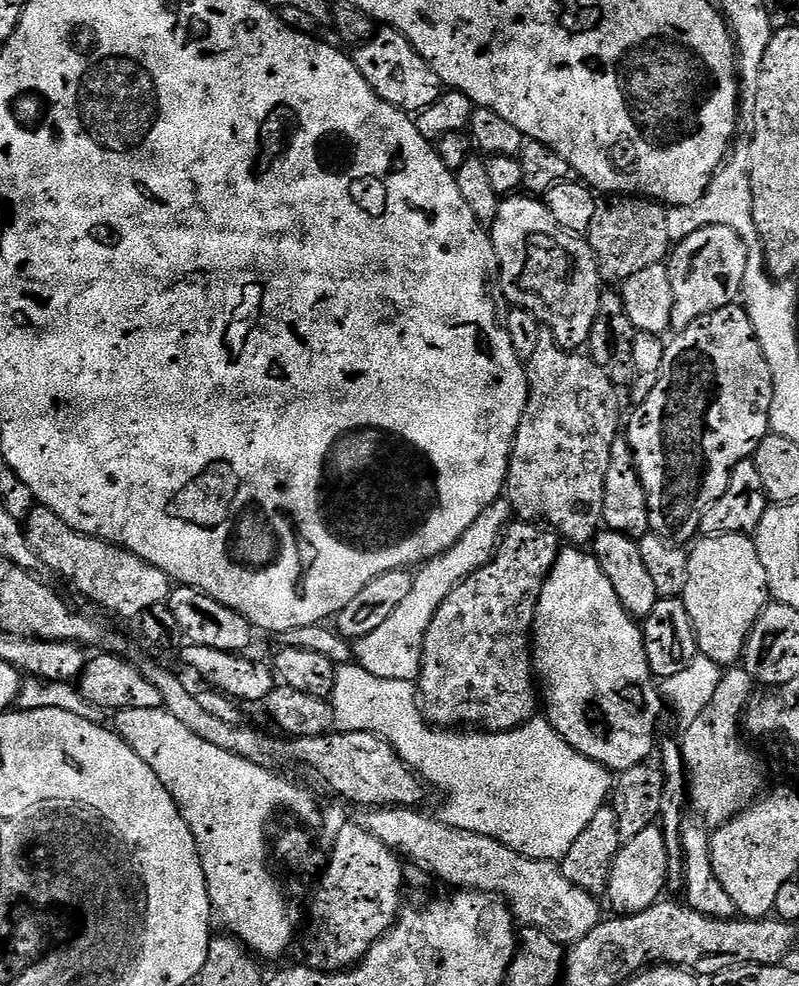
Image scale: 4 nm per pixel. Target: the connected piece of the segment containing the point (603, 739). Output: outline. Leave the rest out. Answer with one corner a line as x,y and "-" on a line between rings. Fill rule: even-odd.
580,546
561,547
558,558
542,586
542,594
538,598
538,610
534,614
534,626
532,627
532,666
534,675
538,681
539,691
542,693
542,704
548,707
546,718
554,726
554,730
574,750
581,752
586,758
598,762
603,768
619,774
630,770
634,766
645,763
648,756
653,755
654,749
658,744
656,738
656,711
662,708
662,692
658,687
658,681
652,675
650,662
646,662
646,646
644,645
644,633
641,625
628,613
618,602
618,594
614,594
614,586
610,586
610,578
602,570
602,566
596,561
591,551
585,550

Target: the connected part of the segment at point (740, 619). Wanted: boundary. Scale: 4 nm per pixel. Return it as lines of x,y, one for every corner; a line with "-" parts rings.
751,535
704,536
689,551
690,578
686,578
683,602
696,631
699,655
721,666
741,663
748,638
770,603
768,571

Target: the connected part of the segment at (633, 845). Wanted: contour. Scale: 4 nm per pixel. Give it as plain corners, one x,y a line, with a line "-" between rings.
657,825
647,827
634,838
625,841
615,856
608,879
606,897
612,903
613,913
632,916
657,903
666,888
667,858
662,830

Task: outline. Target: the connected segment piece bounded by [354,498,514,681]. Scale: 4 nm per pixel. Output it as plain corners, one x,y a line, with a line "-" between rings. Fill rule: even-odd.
506,498
495,500
478,518
474,518
474,526
450,546
441,556
435,556
427,561
414,575
414,587
410,589
410,595
402,601
402,606
361,640
355,641
354,660
361,664
370,674
376,678
387,680
415,681
420,675
420,664
424,661
424,639
426,632
430,630
430,624
434,622
434,616
438,614
438,608
442,602
464,579
474,570
486,566
492,561
492,555
500,544
500,538
504,535
505,528
513,519
512,503

